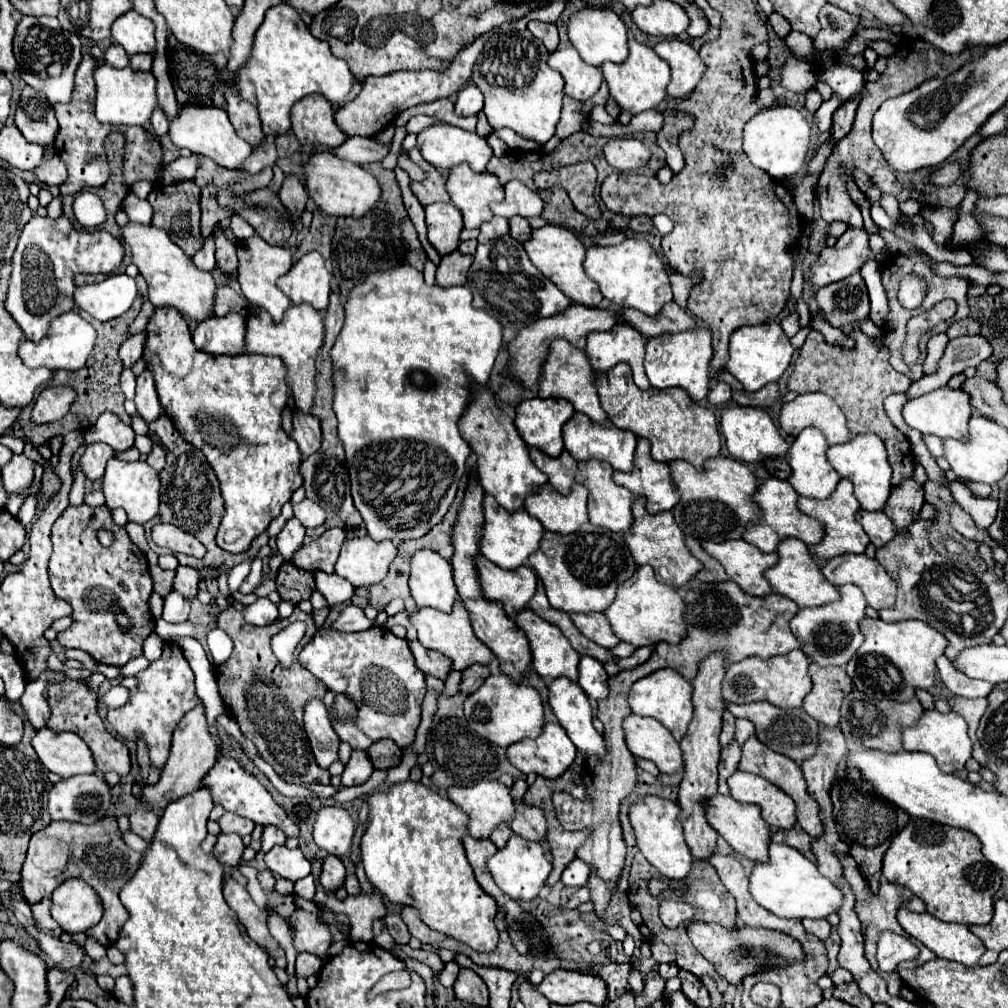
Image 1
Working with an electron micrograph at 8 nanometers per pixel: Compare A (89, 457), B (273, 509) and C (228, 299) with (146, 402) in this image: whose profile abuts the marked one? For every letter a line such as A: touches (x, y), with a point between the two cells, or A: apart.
A: apart
B: touches (155, 390)
C: apart

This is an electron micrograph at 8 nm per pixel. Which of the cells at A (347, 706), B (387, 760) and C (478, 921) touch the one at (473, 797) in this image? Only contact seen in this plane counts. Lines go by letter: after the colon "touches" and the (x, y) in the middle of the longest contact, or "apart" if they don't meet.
A: apart
B: apart
C: touches (460, 808)

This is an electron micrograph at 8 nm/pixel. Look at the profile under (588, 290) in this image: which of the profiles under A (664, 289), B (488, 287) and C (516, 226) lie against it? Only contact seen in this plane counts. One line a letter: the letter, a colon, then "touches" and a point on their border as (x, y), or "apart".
A: touches (590, 277)
B: touches (544, 275)
C: touches (530, 237)

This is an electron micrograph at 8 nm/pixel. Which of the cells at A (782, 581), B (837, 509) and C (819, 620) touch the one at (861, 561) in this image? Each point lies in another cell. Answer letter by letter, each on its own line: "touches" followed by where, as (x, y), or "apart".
A: touches (827, 579)
B: touches (845, 553)
C: touches (857, 587)

